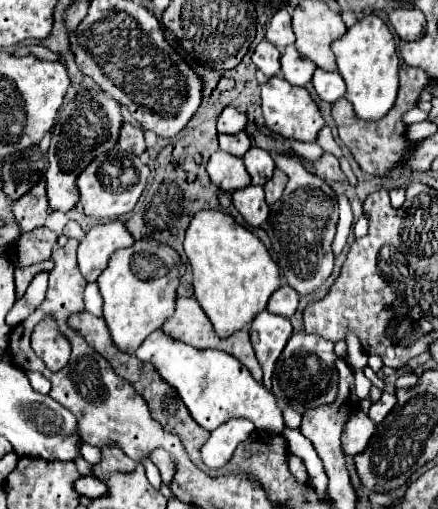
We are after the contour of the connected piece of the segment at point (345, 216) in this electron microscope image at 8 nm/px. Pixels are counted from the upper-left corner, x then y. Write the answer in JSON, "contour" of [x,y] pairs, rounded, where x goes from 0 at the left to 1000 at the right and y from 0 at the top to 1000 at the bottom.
{"contour":[[[788,383],[769,385],[769,403],[774,409],[774,432],[769,438],[769,462],[765,462],[765,473],[760,473],[760,501],[769,505],[788,477],[792,477],[792,466],[801,458],[801,442],[806,442],[806,415],[795,389]]]}

